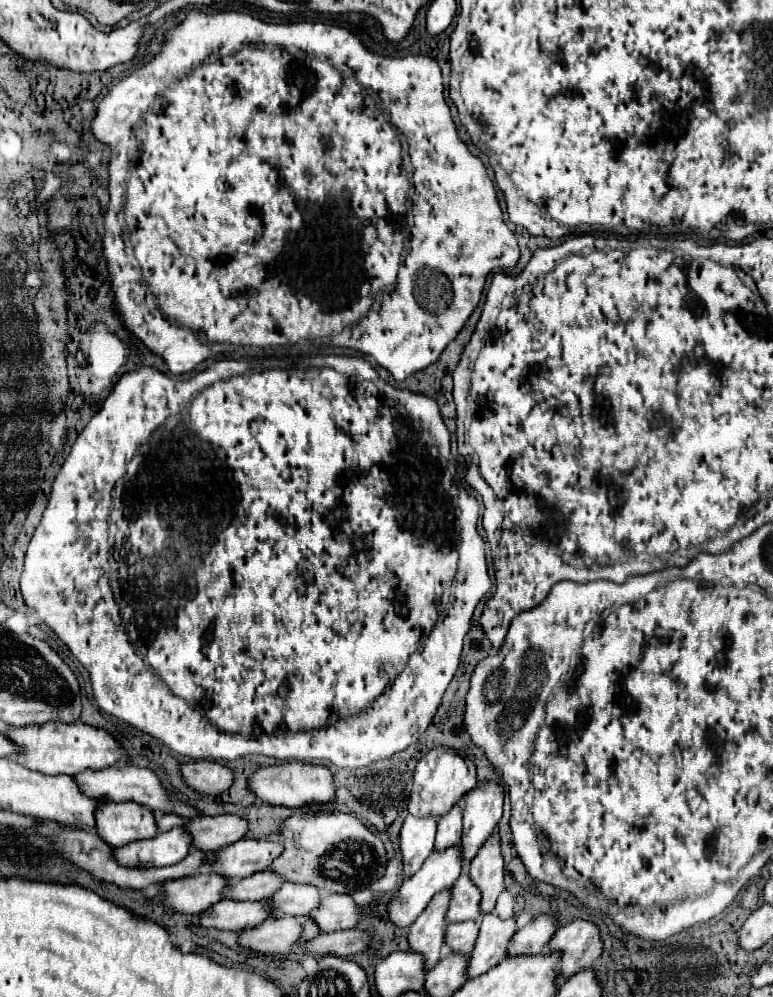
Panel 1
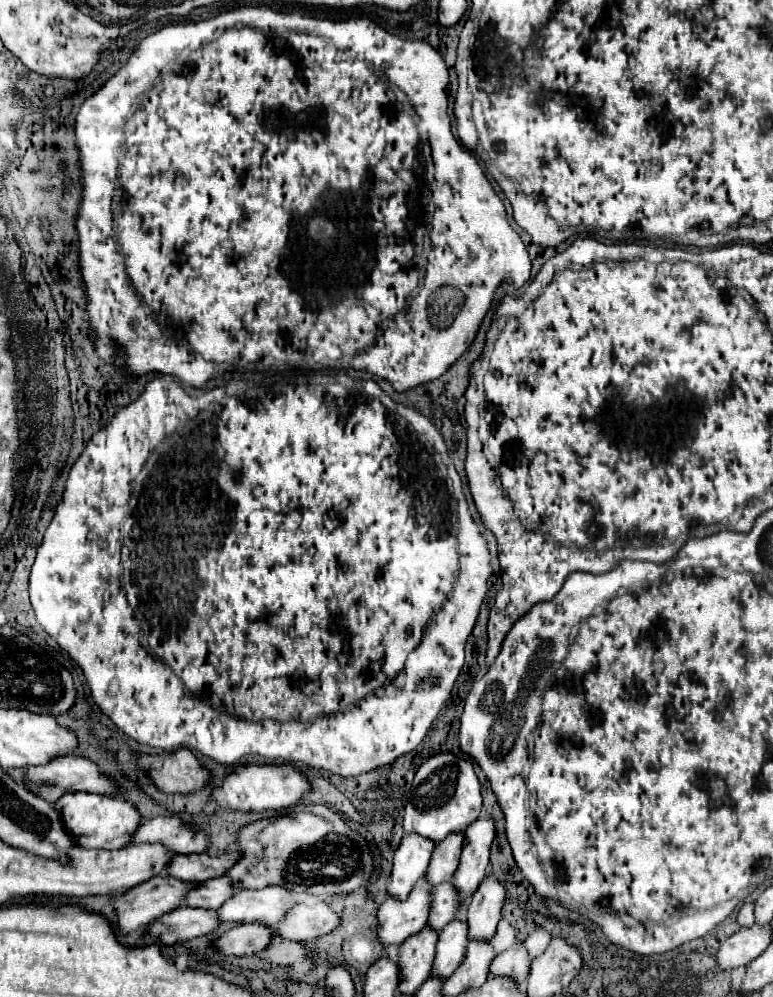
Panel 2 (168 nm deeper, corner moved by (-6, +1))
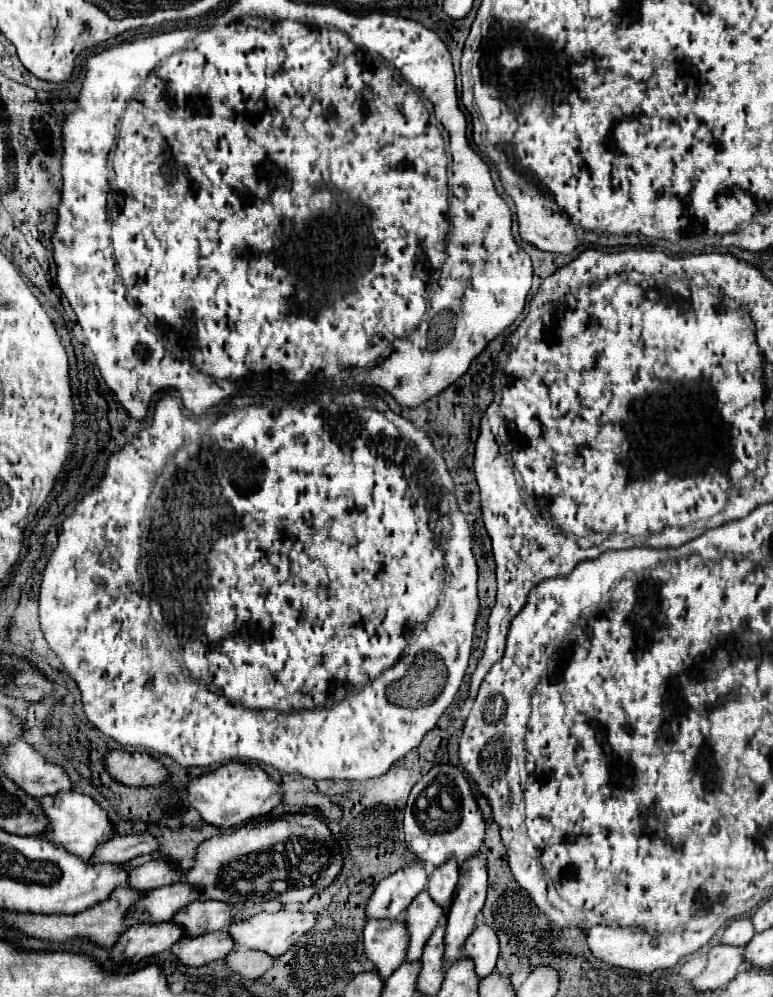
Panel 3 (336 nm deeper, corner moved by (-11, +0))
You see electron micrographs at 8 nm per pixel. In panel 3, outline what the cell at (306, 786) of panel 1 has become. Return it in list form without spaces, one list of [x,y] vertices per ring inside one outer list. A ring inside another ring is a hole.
[[[226,763],[216,771],[210,771],[198,779],[192,779],[188,785],[186,805],[194,807],[202,819],[216,827],[234,827],[248,819],[268,815],[284,799],[282,785],[276,783],[266,771],[252,763]]]

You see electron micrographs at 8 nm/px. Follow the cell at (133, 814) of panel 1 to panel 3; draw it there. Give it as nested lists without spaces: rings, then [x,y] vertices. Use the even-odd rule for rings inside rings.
[[[64,791],[64,793],[58,793],[58,795],[42,797],[38,801],[40,801],[46,817],[50,819],[50,829],[44,833],[44,837],[62,845],[70,853],[76,853],[82,859],[92,859],[92,853],[98,847],[98,843],[110,841],[116,833],[114,825],[110,823],[108,813],[92,797],[88,797],[84,793]]]

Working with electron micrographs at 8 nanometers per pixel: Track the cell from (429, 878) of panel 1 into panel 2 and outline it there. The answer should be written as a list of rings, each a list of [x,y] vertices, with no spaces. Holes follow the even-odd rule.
[[[421,878],[409,900],[405,904],[397,904],[397,900],[385,900],[377,910],[377,940],[383,946],[403,944],[409,936],[421,932],[425,928],[425,916],[429,914],[429,890]]]

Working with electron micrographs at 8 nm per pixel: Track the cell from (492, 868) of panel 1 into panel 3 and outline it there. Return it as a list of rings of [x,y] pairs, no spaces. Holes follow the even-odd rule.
[[[480,921],[474,929],[474,933],[466,939],[466,955],[474,959],[476,973],[480,977],[486,977],[496,967],[498,959],[498,937],[486,921]]]

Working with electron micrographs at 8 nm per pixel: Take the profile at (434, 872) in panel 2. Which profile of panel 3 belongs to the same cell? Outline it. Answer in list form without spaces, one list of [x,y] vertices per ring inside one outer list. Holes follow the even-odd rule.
[[[446,861],[446,865],[440,865],[438,869],[432,871],[428,879],[428,891],[438,905],[448,907],[452,901],[456,883],[458,883],[458,865],[454,865],[454,861]]]

